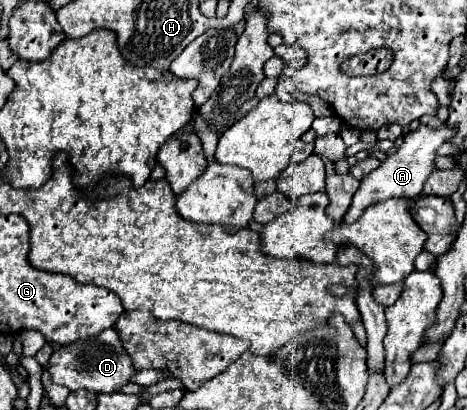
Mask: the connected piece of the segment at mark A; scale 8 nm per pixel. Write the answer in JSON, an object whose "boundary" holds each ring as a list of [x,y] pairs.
{"boundary":[[[418,125],[416,129],[408,131],[404,135],[404,143],[398,147],[398,151],[394,155],[388,155],[386,161],[382,161],[372,173],[368,173],[362,181],[360,181],[360,189],[354,193],[352,205],[348,207],[342,223],[354,223],[366,207],[380,203],[384,199],[396,197],[396,199],[416,199],[422,193],[424,181],[428,179],[428,175],[434,171],[434,159],[436,159],[436,151],[442,143],[446,143],[446,139],[450,137],[450,129],[444,125],[440,129],[430,129],[426,125]]]}

